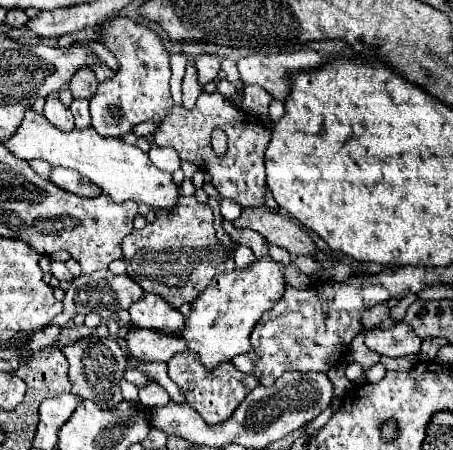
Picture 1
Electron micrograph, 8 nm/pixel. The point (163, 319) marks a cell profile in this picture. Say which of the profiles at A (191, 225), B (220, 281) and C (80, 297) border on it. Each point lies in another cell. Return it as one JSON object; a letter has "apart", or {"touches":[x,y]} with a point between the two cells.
{"A":{"touches":[162,297]},"B":{"touches":[185,325]},"C":{"touches":[134,300]}}

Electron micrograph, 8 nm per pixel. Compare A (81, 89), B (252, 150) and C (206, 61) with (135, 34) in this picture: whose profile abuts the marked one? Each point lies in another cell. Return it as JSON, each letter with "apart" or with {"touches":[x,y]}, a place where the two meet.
{"A":{"touches":[94,92]},"B":{"touches":[167,115]},"C":"apart"}

